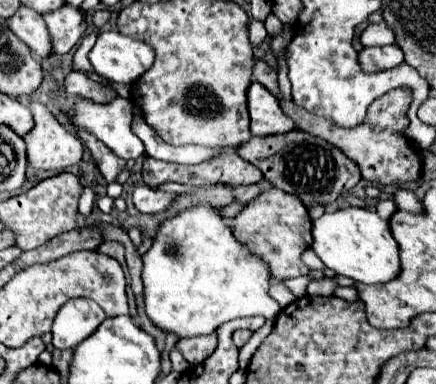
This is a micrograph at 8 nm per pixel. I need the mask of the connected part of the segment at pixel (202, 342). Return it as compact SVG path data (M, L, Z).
M214 333L198 335L198 337L190 337L190 339L180 339L178 349L190 365L196 365L196 363L202 363L208 355L212 355L212 351L216 351L216 343L218 343L218 339Z

